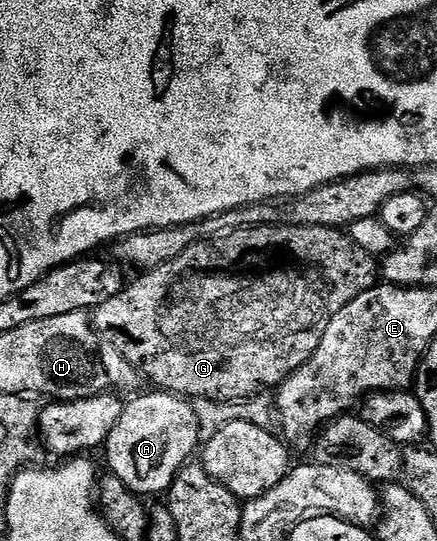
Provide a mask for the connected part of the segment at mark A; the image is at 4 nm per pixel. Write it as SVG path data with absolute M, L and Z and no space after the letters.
M151 390L149 392L151 393L139 396L131 402L129 400L124 405L122 415L114 424L105 443L110 473L115 474L130 491L140 496L166 493L180 468L194 455L193 450L198 449L201 438L196 414L186 399L170 391Z

